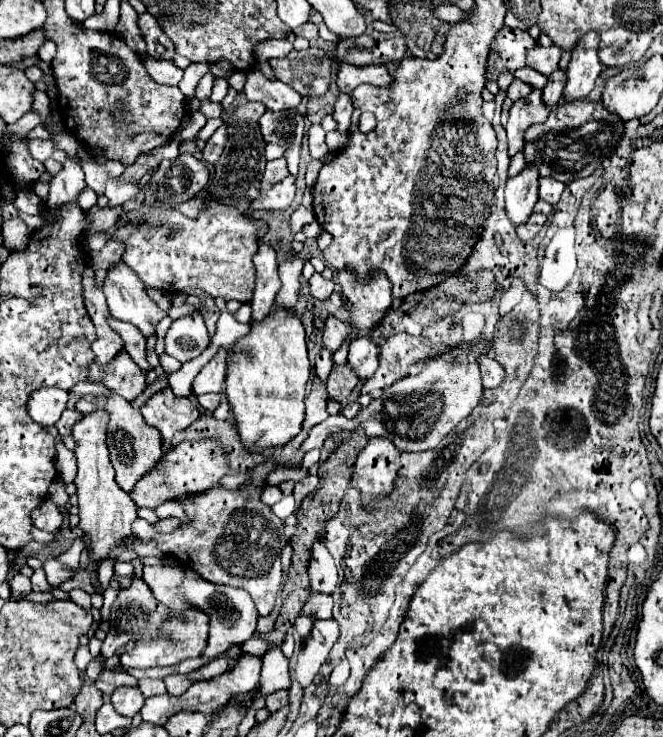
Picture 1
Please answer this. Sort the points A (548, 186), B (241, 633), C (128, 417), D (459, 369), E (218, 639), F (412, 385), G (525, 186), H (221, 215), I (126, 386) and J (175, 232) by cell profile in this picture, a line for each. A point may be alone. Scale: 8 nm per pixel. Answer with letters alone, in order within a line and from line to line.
A
B E
C
D F
G
H J
I

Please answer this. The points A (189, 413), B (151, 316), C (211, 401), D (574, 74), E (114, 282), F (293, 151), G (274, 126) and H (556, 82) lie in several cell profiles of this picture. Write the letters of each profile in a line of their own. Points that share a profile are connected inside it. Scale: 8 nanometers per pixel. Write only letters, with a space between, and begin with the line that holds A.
A
B E
C
D
F G
H

